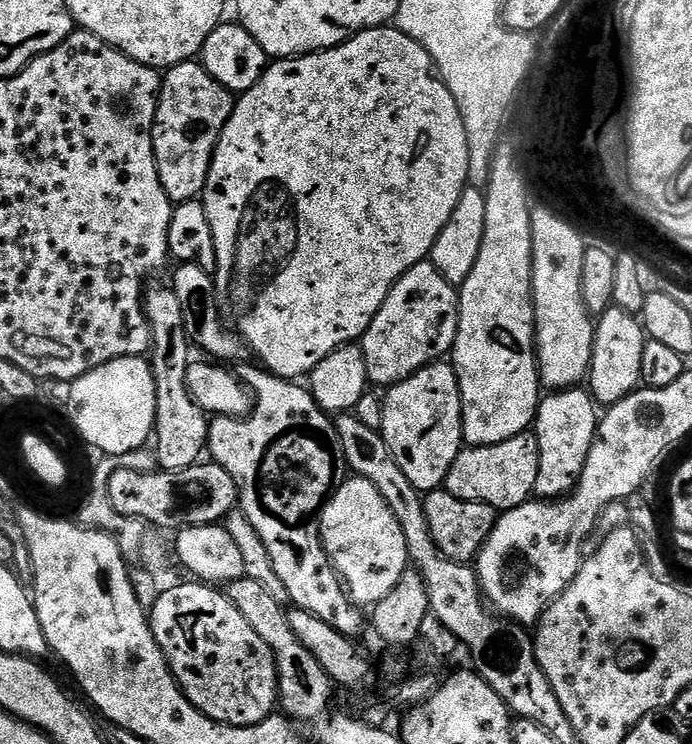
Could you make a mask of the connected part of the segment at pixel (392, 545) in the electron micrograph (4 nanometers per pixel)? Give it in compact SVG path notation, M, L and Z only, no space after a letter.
M349 478L344 485L330 498L330 502L324 506L320 513L320 537L324 543L324 549L332 565L336 567L336 575L340 577L347 593L352 598L352 603L357 606L374 606L398 586L404 572L409 571L408 547L406 537L402 534L402 526L398 526L398 518L394 518L394 510L386 506L386 498L374 490L370 482L359 478Z

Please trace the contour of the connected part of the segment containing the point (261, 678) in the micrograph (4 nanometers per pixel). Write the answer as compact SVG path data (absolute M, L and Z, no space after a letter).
M203 582L191 583L176 584L173 588L165 587L161 591L150 611L154 638L166 658L172 677L199 712L219 724L229 724L235 728L254 726L273 715L278 704L280 687L274 654L270 646L266 646L266 642L262 642L260 635L251 628L250 622L242 618L238 606L230 602L219 587Z

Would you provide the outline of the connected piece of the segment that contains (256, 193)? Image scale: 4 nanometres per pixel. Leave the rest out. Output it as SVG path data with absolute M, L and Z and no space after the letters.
M367 28L333 48L307 52L304 56L273 59L264 69L259 82L235 101L212 155L210 174L202 193L202 203L210 218L216 247L214 279L218 307L250 349L251 355L253 352L257 356L255 359L273 376L296 382L311 374L322 358L343 344L357 343L370 326L374 314L382 310L382 302L386 302L398 278L431 257L438 234L442 234L446 222L450 222L450 214L454 214L458 198L462 198L465 188L469 187L469 162L466 126L462 126L462 114L458 114L458 106L450 90L436 75L430 54L426 54L414 38L402 34L399 28Z

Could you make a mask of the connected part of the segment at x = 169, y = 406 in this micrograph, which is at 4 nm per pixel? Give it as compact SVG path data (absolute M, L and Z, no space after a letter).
M170 286L164 288L149 287L144 294L144 313L150 326L152 335L152 347L150 349L150 363L154 374L154 390L156 391L156 426L154 429L154 455L157 465L164 470L175 470L177 468L189 468L201 463L208 447L208 426L210 423L209 413L194 402L194 398L188 389L186 374L189 364L193 363L194 345L188 338L186 321L182 319L182 305L178 302L178 294Z

